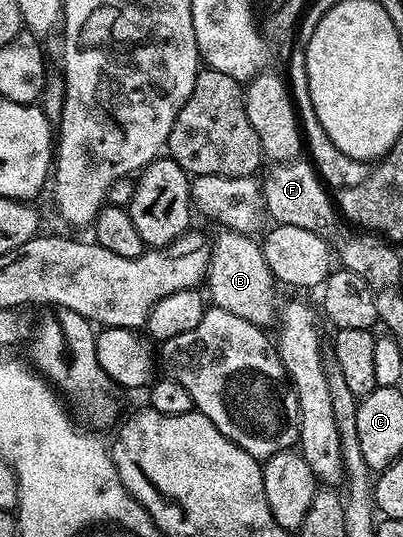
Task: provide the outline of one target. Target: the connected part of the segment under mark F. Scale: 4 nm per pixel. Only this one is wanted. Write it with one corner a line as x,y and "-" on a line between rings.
296,160
276,163
270,168
265,180
262,179
261,189
264,209
276,225
303,228
318,234
332,228
337,219
335,204
311,163

